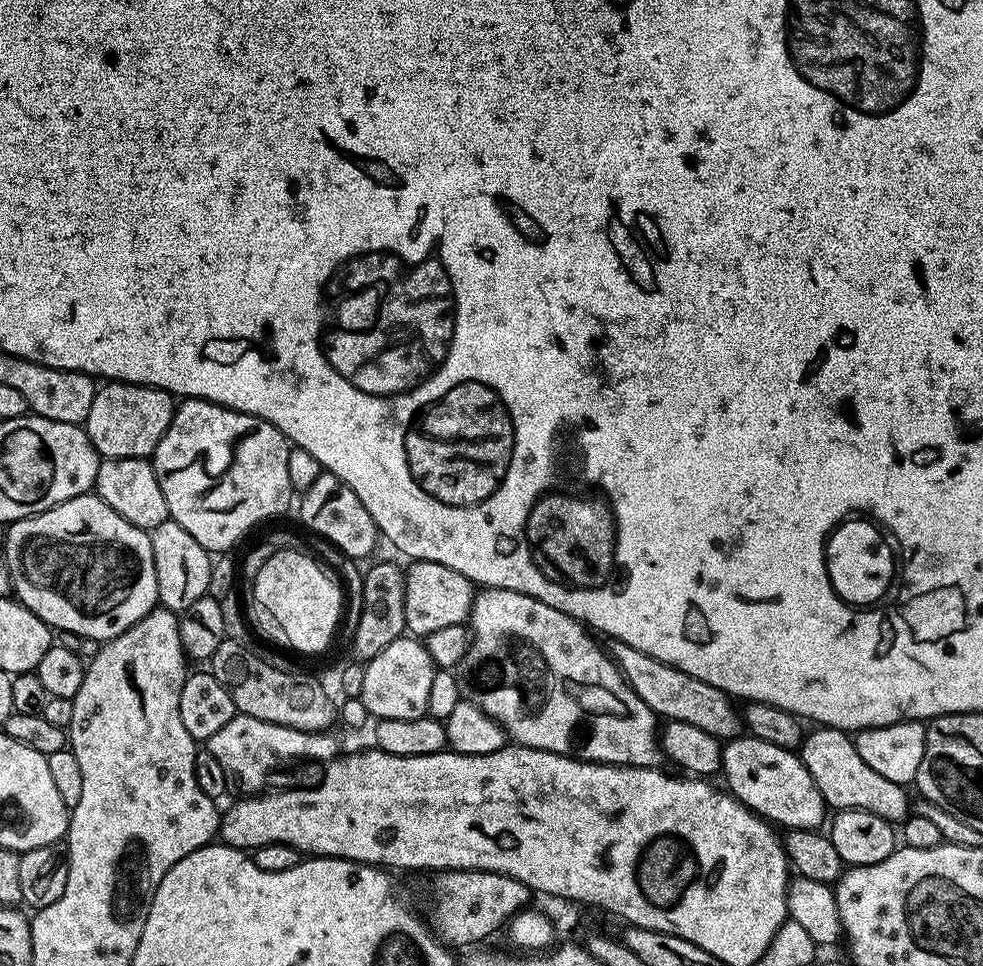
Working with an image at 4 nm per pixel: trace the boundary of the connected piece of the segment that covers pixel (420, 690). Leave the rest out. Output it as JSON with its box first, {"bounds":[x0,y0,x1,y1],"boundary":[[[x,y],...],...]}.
{"bounds":[360,634,437,720],"boundary":[[[405,634],[398,637],[386,650],[382,650],[373,660],[364,664],[364,677],[362,678],[362,694],[360,699],[366,706],[369,717],[376,720],[389,720],[390,718],[422,718],[428,715],[428,703],[430,702],[430,686],[434,686],[434,674],[437,666],[428,653],[427,643]]]}

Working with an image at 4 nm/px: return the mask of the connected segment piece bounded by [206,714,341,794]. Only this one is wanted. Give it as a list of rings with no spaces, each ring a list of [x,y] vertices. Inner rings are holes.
[[[237,714],[218,730],[206,742],[206,750],[218,758],[222,770],[236,783],[240,783],[241,793],[260,794],[265,791],[264,783],[275,768],[283,764],[292,764],[295,760],[321,760],[327,762],[336,759],[341,751],[340,744],[332,737],[331,731],[303,732],[290,726],[266,722],[262,718]]]

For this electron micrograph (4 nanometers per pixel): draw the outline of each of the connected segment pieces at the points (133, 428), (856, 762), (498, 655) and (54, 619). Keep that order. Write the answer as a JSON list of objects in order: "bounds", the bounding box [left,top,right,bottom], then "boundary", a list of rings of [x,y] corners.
[{"bounds":[86,382,176,460],"boundary":[[[108,382],[97,387],[86,421],[86,431],[97,456],[105,460],[151,457],[170,426],[176,405],[172,393],[145,384]]]},{"bounds":[798,727,910,822],"boundary":[[[813,727],[800,744],[798,755],[801,762],[806,766],[806,770],[810,770],[810,778],[814,778],[814,786],[818,786],[824,803],[829,809],[853,808],[854,810],[866,810],[870,814],[878,814],[878,818],[893,822],[903,822],[908,819],[910,815],[909,789],[898,782],[890,782],[890,778],[882,778],[882,774],[876,773],[871,766],[866,766],[864,759],[858,755],[855,739],[849,733],[837,728]]]},{"bounds":[462,587,662,768],"boundary":[[[481,587],[475,593],[470,613],[470,643],[468,653],[462,661],[462,668],[468,671],[466,680],[466,696],[490,718],[497,720],[504,727],[507,739],[515,742],[521,748],[537,748],[554,754],[572,756],[575,760],[589,760],[595,764],[625,764],[631,768],[654,768],[662,760],[662,749],[658,735],[658,717],[656,713],[638,698],[638,694],[626,682],[620,668],[613,662],[607,651],[600,649],[597,637],[585,625],[573,616],[562,614],[562,610],[554,610],[554,606],[546,606],[546,602],[538,602],[538,598],[530,598],[521,592],[506,590],[505,588]]]},{"bounds":[2,495,160,642],"boundary":[[[98,495],[75,496],[50,510],[39,512],[37,516],[27,516],[21,520],[15,520],[13,524],[7,525],[5,532],[8,533],[2,536],[2,542],[6,546],[6,566],[10,570],[10,582],[15,599],[34,614],[38,614],[38,618],[42,618],[42,622],[46,622],[48,627],[57,633],[69,632],[80,635],[82,640],[107,642],[118,638],[118,634],[130,630],[130,626],[142,622],[142,618],[146,618],[146,614],[150,614],[160,604],[158,578],[154,574],[154,550],[151,535],[145,529],[126,522],[126,518],[122,518],[122,514],[110,510],[110,506],[106,506],[106,502],[102,502],[102,498]]]}]

